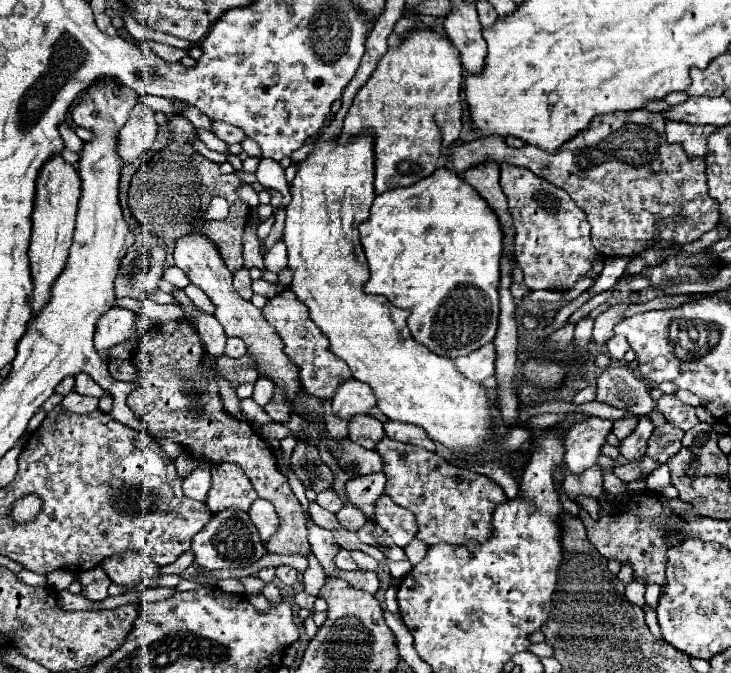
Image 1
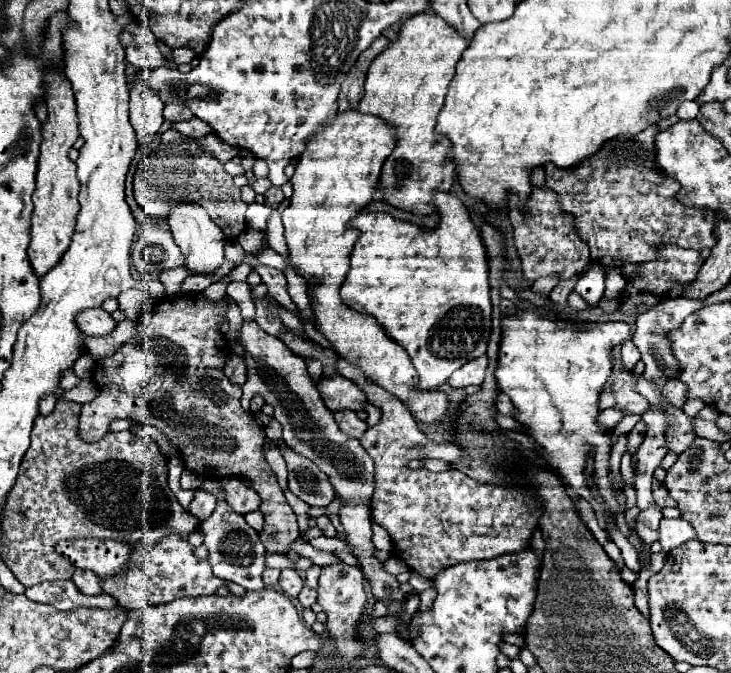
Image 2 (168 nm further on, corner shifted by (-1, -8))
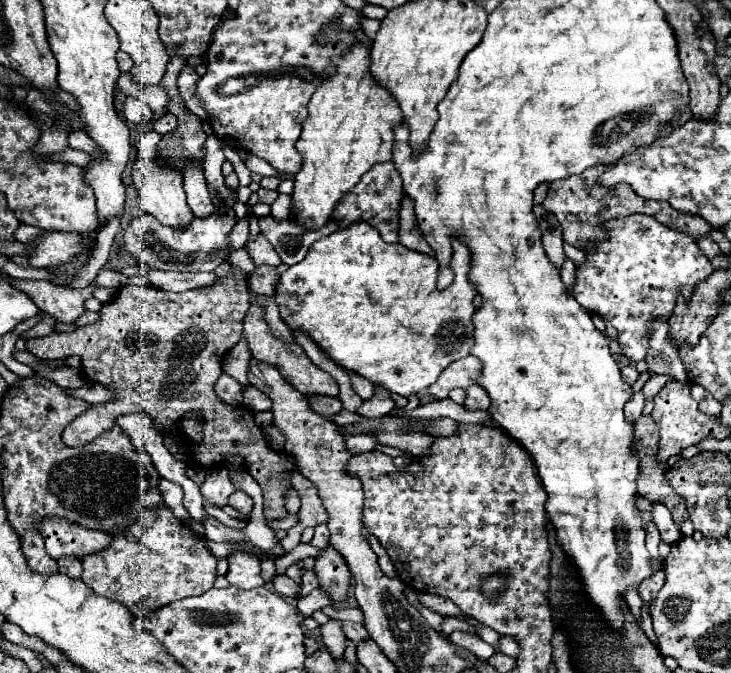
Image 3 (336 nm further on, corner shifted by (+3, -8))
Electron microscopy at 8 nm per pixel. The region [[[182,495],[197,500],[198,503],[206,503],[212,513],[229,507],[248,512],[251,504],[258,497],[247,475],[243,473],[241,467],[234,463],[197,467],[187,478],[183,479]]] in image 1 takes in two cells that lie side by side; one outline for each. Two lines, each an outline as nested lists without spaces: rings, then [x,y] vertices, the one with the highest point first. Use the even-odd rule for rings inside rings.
[[[234,463],[210,466],[212,485],[206,504],[210,512],[220,512],[225,508],[237,508],[248,512],[258,495],[241,467]]]
[[[210,466],[197,467],[182,482],[182,495],[198,503],[206,503],[209,489],[212,485],[212,474]]]

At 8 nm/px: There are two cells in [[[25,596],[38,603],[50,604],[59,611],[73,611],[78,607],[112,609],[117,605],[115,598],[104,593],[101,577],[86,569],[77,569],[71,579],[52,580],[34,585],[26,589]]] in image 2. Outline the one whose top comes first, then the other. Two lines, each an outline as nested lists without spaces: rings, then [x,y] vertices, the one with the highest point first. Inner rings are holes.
[[[77,569],[71,576],[72,582],[86,596],[100,596],[104,594],[102,579],[95,572],[86,569]]]
[[[71,579],[42,582],[26,589],[25,596],[38,603],[50,604],[59,611],[73,611],[78,607],[90,609],[112,609],[117,602],[107,593],[86,596]]]

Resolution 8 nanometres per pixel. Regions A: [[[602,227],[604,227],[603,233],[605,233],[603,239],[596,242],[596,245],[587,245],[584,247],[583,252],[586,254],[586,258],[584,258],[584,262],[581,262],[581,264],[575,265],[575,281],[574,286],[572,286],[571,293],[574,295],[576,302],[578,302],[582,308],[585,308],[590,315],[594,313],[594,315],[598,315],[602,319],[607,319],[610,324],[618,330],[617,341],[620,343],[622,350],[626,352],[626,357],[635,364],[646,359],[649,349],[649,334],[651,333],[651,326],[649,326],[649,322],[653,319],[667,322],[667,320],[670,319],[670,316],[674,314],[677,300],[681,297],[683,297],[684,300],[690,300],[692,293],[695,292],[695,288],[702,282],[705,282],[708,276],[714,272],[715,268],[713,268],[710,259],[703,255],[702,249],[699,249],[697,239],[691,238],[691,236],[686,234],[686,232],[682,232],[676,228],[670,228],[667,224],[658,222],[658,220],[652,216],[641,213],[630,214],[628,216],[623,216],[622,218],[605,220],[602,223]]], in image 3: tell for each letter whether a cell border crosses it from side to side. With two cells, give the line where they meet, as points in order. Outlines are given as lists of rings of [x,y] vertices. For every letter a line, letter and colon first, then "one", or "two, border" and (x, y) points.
A: one

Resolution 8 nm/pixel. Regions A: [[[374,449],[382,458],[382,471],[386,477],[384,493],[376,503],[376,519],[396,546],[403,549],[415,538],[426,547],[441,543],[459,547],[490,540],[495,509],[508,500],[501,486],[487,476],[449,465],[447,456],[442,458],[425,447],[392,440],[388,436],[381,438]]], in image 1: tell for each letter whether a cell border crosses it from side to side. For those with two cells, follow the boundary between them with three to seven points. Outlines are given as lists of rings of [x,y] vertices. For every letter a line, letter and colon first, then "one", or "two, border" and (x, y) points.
A: two, border (383, 494), (413, 516), (416, 524), (415, 537)

